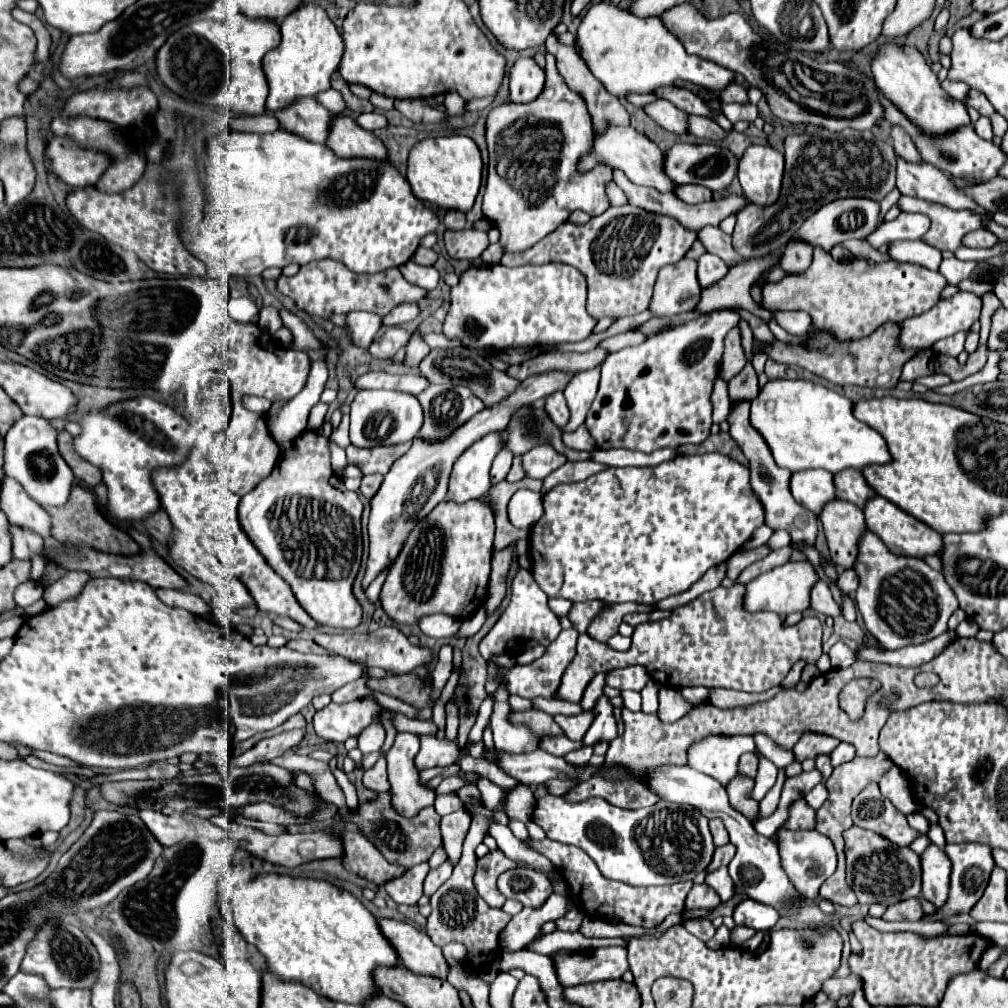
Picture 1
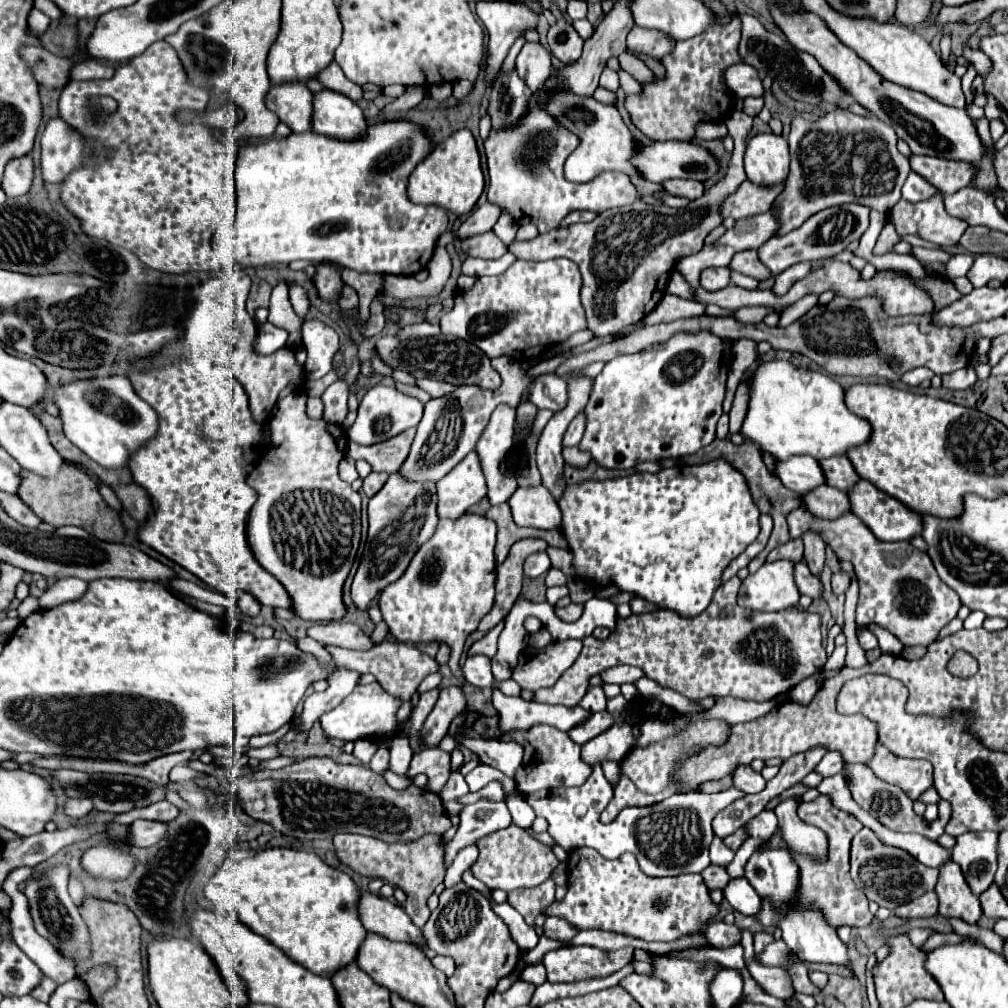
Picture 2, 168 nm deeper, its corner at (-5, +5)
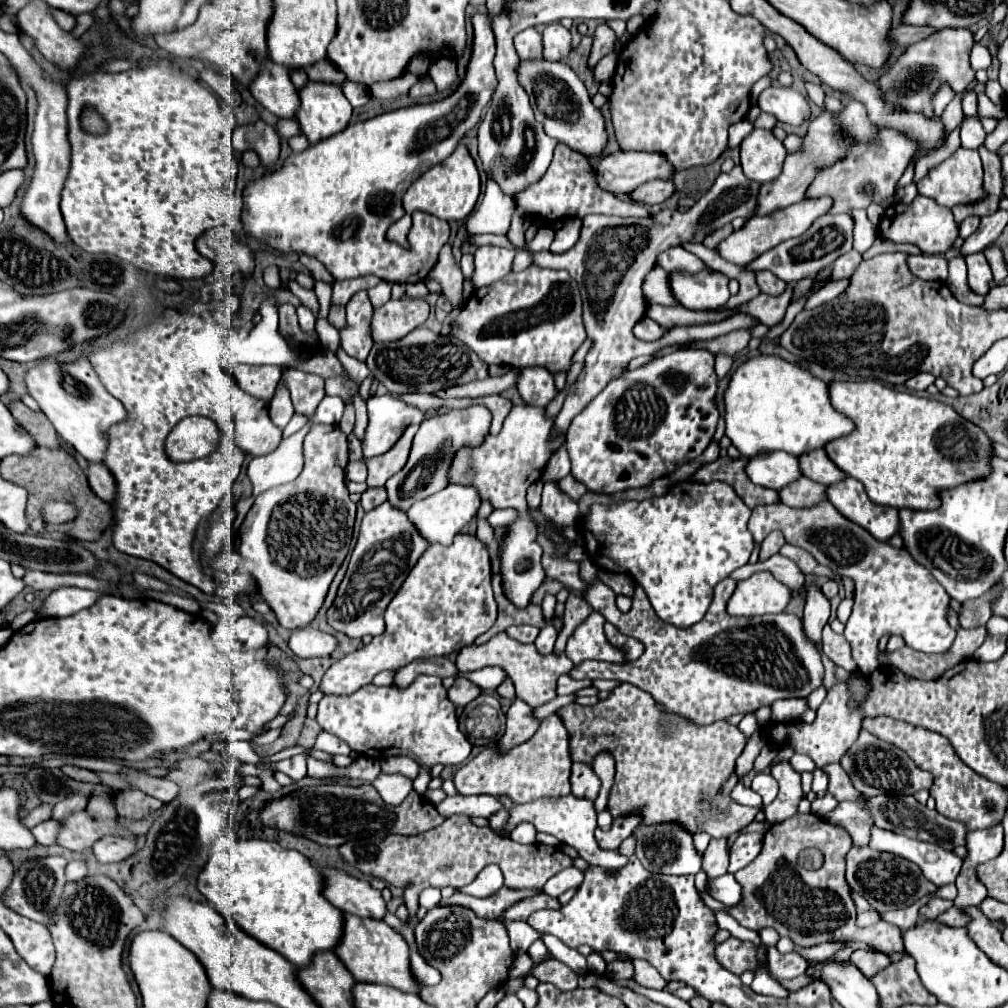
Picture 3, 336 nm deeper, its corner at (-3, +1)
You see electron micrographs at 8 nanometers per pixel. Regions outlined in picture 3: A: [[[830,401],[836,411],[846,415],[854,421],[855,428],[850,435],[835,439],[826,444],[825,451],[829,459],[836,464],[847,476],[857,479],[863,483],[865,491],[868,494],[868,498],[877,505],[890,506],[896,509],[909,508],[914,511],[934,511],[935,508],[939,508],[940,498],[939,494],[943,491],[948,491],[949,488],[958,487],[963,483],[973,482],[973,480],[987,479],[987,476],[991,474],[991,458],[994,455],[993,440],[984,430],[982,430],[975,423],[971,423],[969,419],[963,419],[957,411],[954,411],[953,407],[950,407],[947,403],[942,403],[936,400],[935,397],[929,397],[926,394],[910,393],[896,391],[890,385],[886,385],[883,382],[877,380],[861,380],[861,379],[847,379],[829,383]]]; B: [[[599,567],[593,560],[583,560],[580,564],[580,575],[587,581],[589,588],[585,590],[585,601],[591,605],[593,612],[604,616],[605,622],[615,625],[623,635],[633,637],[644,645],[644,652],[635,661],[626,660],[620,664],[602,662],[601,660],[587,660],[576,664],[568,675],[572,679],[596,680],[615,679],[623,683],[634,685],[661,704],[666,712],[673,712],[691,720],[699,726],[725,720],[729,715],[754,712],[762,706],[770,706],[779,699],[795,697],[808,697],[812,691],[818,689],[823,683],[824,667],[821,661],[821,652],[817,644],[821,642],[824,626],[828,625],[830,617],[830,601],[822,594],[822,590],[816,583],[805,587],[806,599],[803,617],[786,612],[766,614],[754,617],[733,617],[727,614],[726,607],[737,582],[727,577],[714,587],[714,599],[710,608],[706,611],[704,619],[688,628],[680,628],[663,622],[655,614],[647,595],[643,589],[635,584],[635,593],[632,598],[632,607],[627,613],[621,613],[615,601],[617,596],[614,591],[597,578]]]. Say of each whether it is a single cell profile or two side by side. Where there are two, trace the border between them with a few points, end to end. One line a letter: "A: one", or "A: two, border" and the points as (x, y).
A: one
B: two, border (801, 618), (802, 630), (816, 644)

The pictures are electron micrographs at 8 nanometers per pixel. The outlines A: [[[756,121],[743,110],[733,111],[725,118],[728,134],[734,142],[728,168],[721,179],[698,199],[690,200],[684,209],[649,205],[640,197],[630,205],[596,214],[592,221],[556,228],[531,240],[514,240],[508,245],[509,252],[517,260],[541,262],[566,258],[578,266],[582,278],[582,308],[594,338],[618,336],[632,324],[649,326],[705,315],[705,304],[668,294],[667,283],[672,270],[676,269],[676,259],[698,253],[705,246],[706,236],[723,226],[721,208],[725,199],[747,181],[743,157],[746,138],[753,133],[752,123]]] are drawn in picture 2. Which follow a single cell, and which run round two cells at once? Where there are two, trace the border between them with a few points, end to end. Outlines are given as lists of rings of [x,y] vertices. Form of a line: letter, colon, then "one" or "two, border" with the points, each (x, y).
A: two, border (667, 292), (641, 320), (641, 323)

